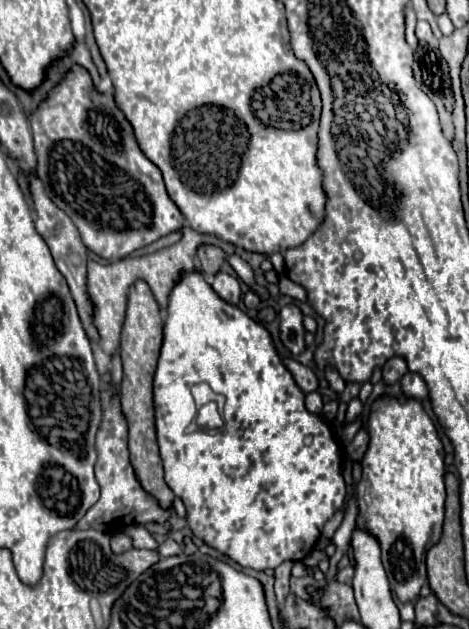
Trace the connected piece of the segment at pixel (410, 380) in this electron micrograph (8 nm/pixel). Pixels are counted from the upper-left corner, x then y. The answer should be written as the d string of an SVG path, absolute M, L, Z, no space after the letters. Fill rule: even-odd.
M407 372L401 378L401 388L403 394L407 398L417 398L417 400L425 400L427 398L427 384L425 380L421 380L421 376L417 376L415 372Z

